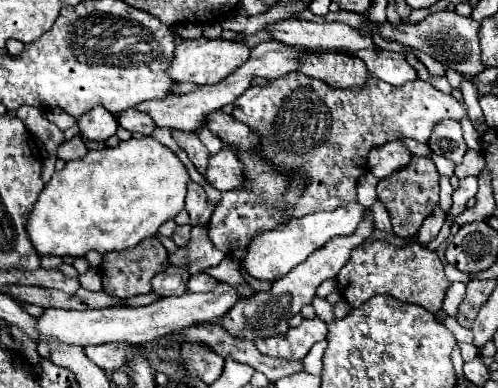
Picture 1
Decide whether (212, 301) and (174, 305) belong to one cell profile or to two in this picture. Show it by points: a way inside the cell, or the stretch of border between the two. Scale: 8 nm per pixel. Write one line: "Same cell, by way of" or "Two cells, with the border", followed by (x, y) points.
Same cell, by way of (194, 302)

